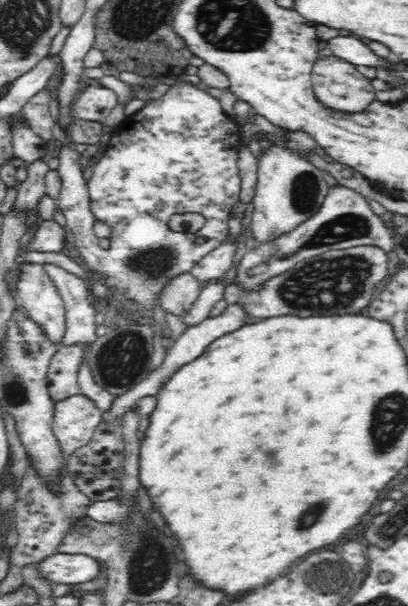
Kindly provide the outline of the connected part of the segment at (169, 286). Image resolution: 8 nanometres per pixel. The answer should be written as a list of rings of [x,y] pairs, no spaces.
[[[189,271],[168,278],[157,293],[158,303],[169,313],[180,315],[198,295],[204,284]]]

